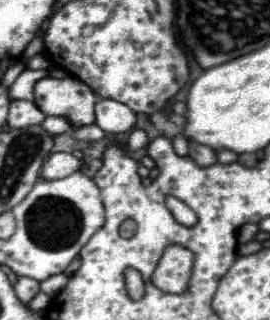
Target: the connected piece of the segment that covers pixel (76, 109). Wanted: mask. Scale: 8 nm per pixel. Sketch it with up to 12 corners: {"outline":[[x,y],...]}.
{"outline":[[75,76],[43,78],[35,104],[73,126],[95,122],[97,96]]}

